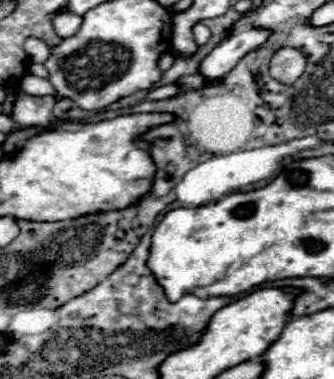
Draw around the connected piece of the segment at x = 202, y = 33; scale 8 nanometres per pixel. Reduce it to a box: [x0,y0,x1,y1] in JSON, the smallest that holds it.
[192,23,212,45]

